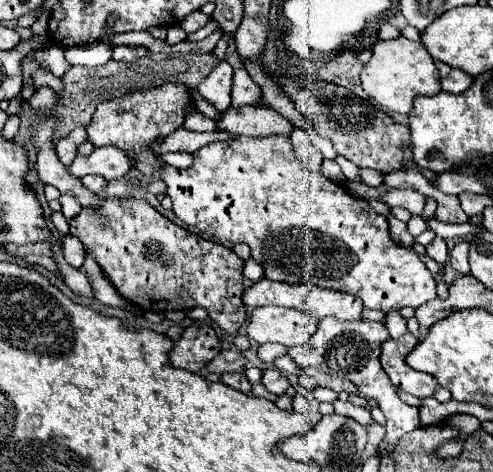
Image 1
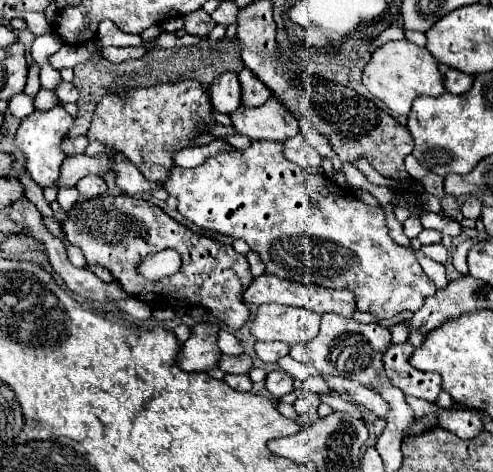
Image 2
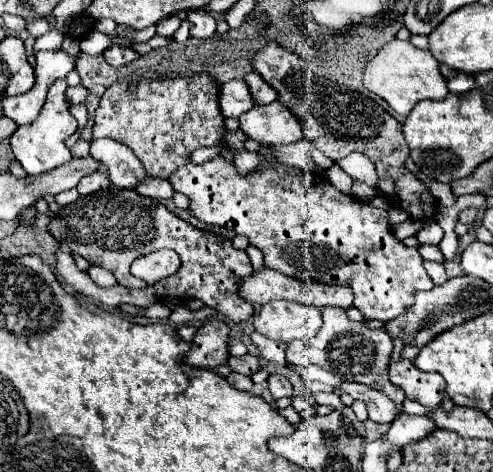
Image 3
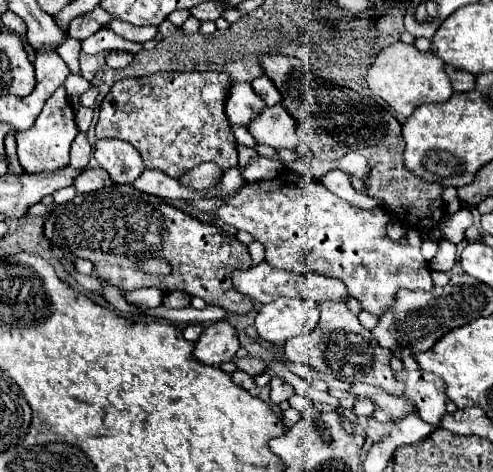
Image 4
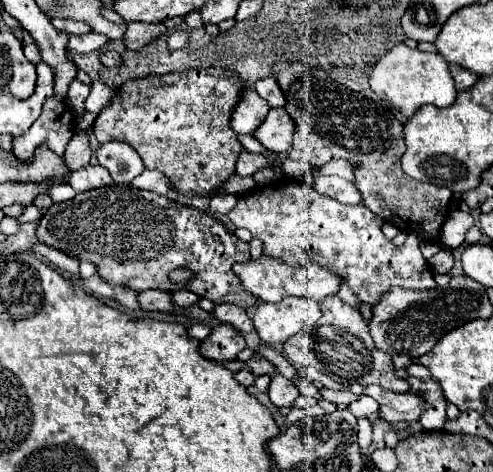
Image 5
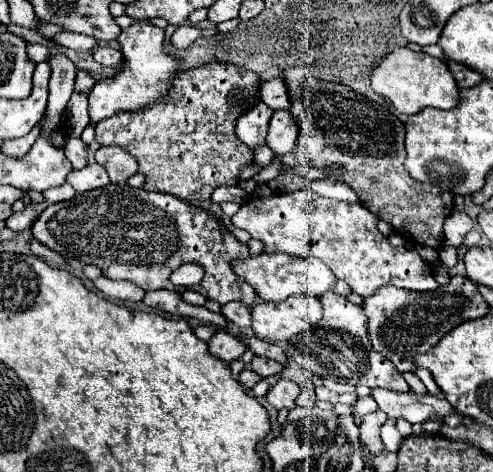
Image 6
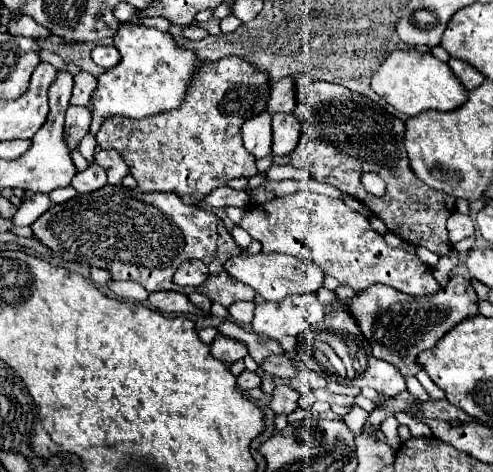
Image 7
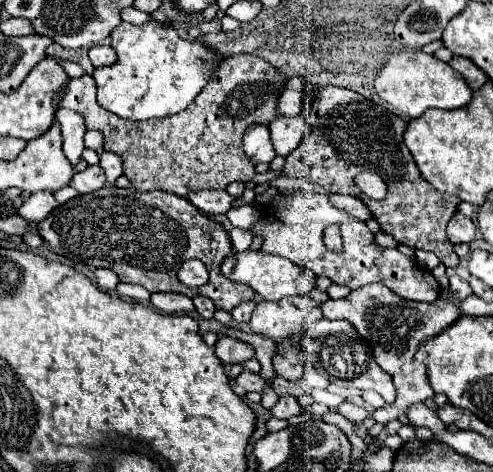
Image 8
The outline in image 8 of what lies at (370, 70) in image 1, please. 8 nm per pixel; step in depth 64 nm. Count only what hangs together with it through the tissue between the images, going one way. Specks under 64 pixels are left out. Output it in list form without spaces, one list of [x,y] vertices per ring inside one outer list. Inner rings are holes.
[[[404,50],[392,54],[376,76],[374,90],[382,100],[408,118],[418,118],[428,108],[456,110],[472,100],[472,90],[464,84],[464,78],[458,72],[452,72],[450,64],[438,60],[432,54],[424,54],[422,50]]]

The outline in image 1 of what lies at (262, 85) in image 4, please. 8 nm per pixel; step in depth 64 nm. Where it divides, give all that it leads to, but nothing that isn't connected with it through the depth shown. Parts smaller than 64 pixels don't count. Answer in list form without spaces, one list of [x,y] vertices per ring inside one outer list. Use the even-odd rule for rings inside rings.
[[[244,68],[234,70],[232,76],[232,106],[246,106],[254,104],[260,98],[260,88],[252,82]]]

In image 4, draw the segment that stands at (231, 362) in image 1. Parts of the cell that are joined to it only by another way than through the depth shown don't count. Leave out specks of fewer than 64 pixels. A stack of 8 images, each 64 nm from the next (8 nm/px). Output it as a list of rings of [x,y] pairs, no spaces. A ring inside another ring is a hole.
[[[246,356],[246,358],[234,358],[234,364],[238,370],[250,374],[250,376],[258,376],[264,372],[264,362],[260,358],[254,358],[254,356]]]

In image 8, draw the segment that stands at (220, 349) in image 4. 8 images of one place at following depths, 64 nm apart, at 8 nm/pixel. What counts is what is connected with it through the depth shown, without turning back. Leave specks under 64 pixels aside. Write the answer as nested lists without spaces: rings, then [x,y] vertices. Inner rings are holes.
[[[222,336],[214,344],[214,354],[224,362],[224,364],[244,364],[246,360],[254,358],[254,348],[246,342],[240,342],[236,338]]]

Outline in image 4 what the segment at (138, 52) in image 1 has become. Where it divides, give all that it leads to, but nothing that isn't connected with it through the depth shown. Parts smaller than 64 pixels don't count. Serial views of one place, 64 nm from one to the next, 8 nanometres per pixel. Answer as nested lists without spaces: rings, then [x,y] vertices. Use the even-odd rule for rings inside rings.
[[[112,50],[106,54],[106,64],[112,68],[124,68],[132,62],[132,54],[130,52],[120,52],[120,50]]]

